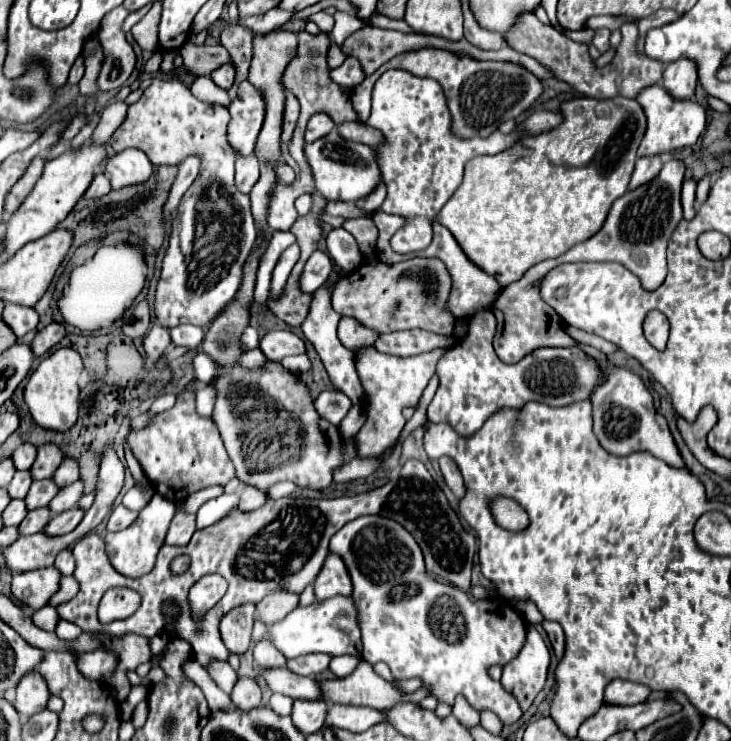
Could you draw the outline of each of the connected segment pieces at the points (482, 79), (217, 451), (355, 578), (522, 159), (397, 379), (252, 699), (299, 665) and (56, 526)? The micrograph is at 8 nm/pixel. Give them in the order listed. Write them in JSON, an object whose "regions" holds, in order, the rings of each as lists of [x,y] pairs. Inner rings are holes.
{"regions":[[[[424,47],[396,55],[394,59],[384,63],[372,77],[364,79],[352,89],[352,105],[360,121],[366,121],[366,117],[370,115],[374,83],[388,69],[404,69],[416,77],[436,79],[444,87],[444,93],[448,97],[448,105],[454,117],[454,133],[458,133],[458,137],[488,137],[508,119],[516,119],[518,115],[528,111],[544,93],[542,81],[536,75],[528,73],[522,65],[506,61],[480,61],[468,55],[460,57],[450,51]]],[[[194,391],[178,393],[176,405],[172,409],[156,415],[150,427],[142,431],[130,431],[128,441],[156,493],[164,495],[174,503],[210,485],[224,487],[230,479],[236,477],[234,465],[224,449],[212,417],[202,417],[196,413]]],[[[364,515],[364,517],[350,521],[332,537],[330,549],[344,559],[350,571],[352,583],[354,583],[352,599],[358,611],[358,627],[362,631],[362,643],[364,643],[362,657],[366,661],[370,663],[384,661],[390,667],[394,679],[408,679],[408,677],[422,679],[422,685],[430,689],[430,693],[438,699],[438,703],[448,703],[452,707],[456,695],[464,695],[464,699],[476,711],[490,709],[498,715],[498,719],[504,725],[516,723],[522,715],[520,709],[528,711],[534,697],[544,687],[544,681],[548,675],[550,653],[540,633],[532,624],[518,617],[518,613],[512,609],[508,601],[502,601],[502,599],[478,601],[470,597],[468,591],[462,591],[454,585],[438,583],[436,579],[428,577],[426,567],[424,567],[424,555],[416,539],[406,529],[402,529],[400,523],[382,515]],[[458,617],[464,617],[464,627],[466,627],[462,639],[460,639],[462,619]],[[504,663],[506,667],[502,673],[501,685],[500,682],[492,680],[486,671],[490,665],[504,665]]],[[[614,97],[606,99],[610,115],[598,117],[596,105],[598,99],[570,99],[560,107],[564,123],[558,129],[538,137],[524,137],[518,145],[498,155],[482,155],[468,161],[460,187],[438,213],[436,221],[454,235],[466,257],[482,271],[496,277],[500,287],[522,279],[532,265],[554,259],[576,243],[596,235],[612,203],[628,191],[636,149],[646,131],[644,109],[636,99]]],[[[374,347],[358,349],[356,351],[356,371],[360,377],[360,383],[366,391],[366,413],[368,419],[360,433],[356,435],[356,457],[360,459],[382,459],[388,449],[392,449],[398,443],[398,437],[406,425],[406,419],[402,415],[404,407],[418,407],[418,401],[422,397],[424,387],[428,385],[430,377],[436,371],[438,359],[444,355],[442,349],[430,351],[426,355],[412,357],[398,357],[384,353],[378,353]]],[[[240,677],[238,685],[234,685],[234,689],[232,689],[232,703],[240,711],[250,711],[254,707],[260,707],[262,705],[262,691],[256,685],[256,681],[248,679],[248,677]]],[[[310,653],[310,655],[302,655],[296,659],[290,659],[286,663],[286,667],[296,673],[296,675],[304,675],[304,677],[316,677],[320,675],[324,669],[328,669],[332,657],[326,657],[326,653]]],[[[78,507],[70,509],[70,511],[66,511],[66,513],[54,515],[54,517],[48,521],[44,533],[46,533],[48,537],[60,537],[60,535],[66,535],[66,533],[70,533],[70,531],[76,529],[76,525],[82,521],[82,517],[84,517],[84,511],[78,509]]]]}

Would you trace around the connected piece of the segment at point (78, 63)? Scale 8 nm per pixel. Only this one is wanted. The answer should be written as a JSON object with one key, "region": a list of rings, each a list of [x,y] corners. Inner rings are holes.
{"region":[[[80,55],[80,57],[74,61],[74,65],[72,65],[72,69],[70,69],[68,83],[70,83],[70,85],[78,85],[78,81],[82,79],[82,75],[84,75],[84,55]]]}

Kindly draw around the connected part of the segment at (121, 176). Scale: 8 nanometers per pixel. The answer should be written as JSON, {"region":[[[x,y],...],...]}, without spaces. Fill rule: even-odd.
{"region":[[[126,149],[106,161],[106,175],[112,189],[142,185],[152,175],[152,165],[140,149]]]}

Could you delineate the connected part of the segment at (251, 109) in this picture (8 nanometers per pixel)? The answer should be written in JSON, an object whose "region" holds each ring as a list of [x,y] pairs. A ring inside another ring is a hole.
{"region":[[[248,79],[238,85],[238,93],[234,103],[230,105],[230,143],[238,149],[240,157],[254,153],[256,139],[264,123],[266,101],[260,89],[256,89]]]}

